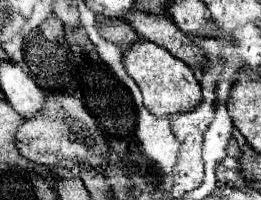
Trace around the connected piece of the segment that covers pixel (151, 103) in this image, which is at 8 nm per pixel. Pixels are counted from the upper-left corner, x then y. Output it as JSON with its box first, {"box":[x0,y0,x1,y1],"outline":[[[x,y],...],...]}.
{"box":[123,39,201,117],"outline":[[[147,39],[135,41],[123,53],[123,65],[125,65],[127,75],[141,89],[145,107],[155,117],[169,117],[179,111],[191,111],[201,99],[201,87],[199,87],[199,81],[193,75],[191,67],[187,67],[181,59],[173,57],[165,47],[159,47]]]}

